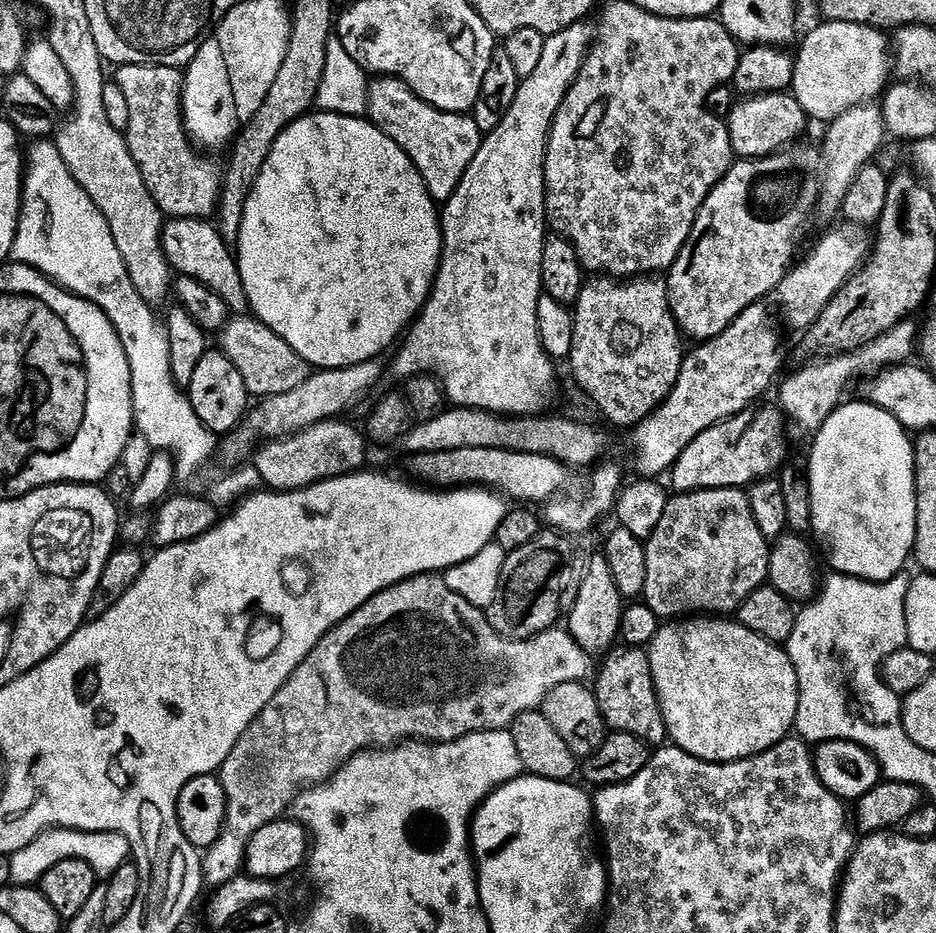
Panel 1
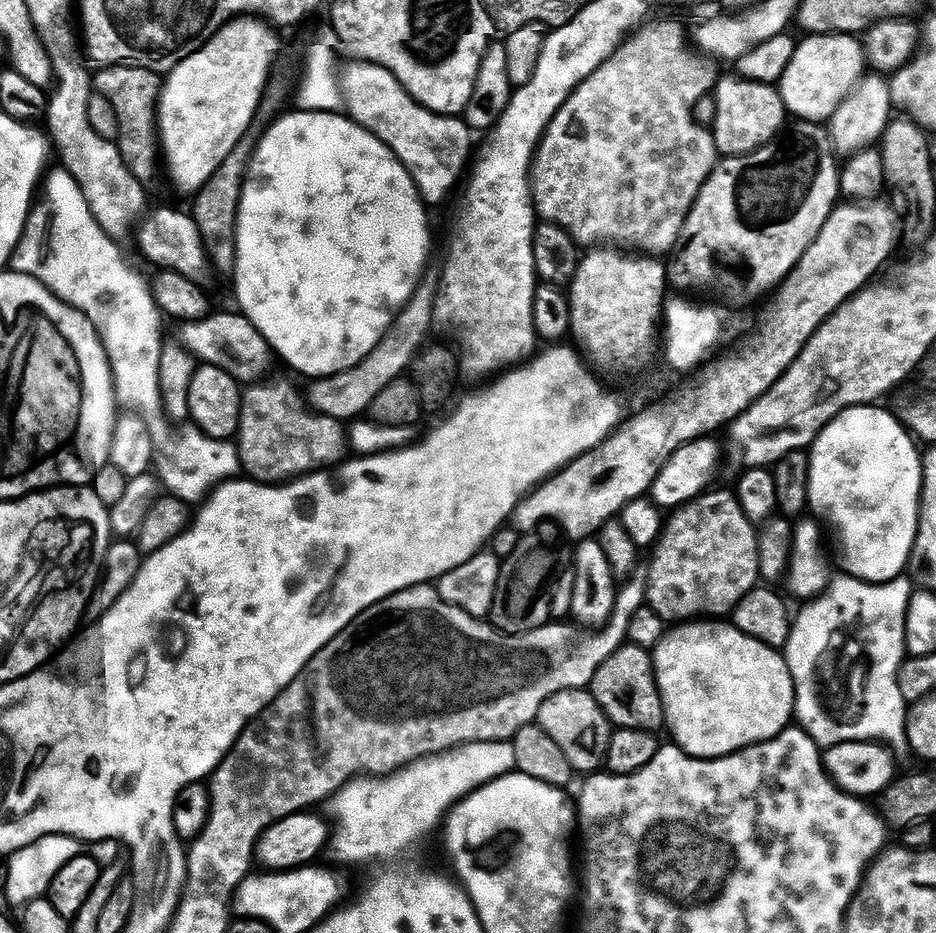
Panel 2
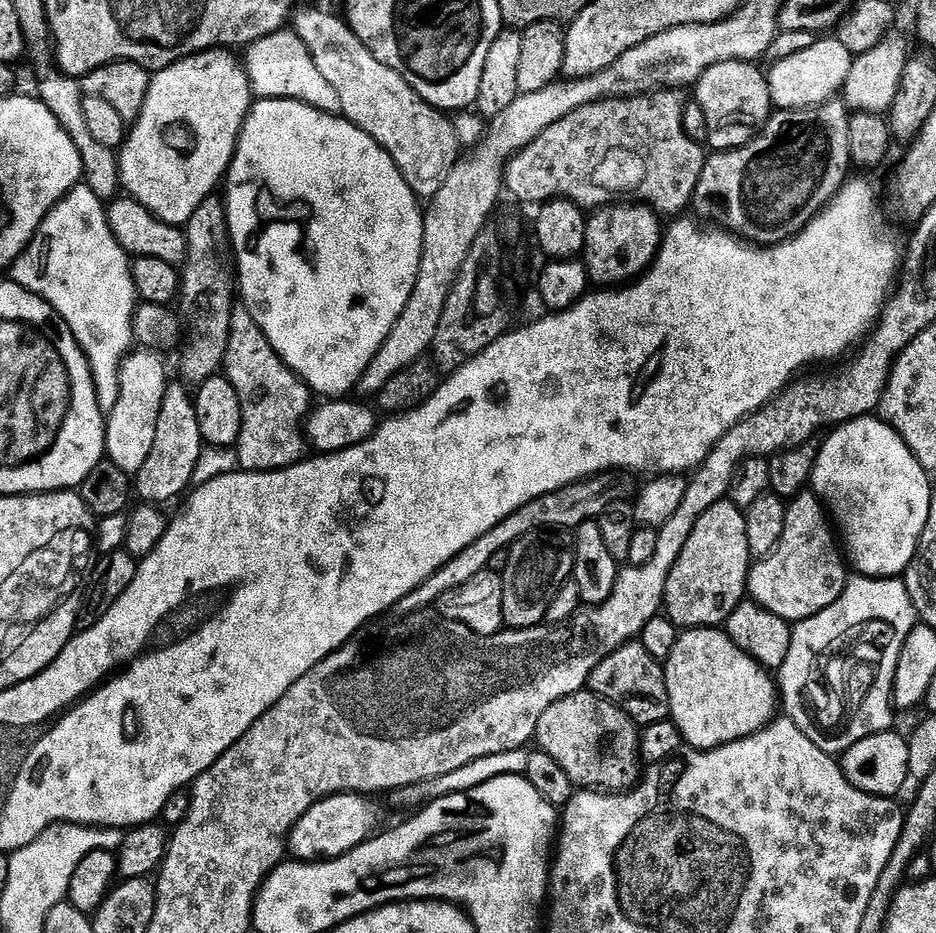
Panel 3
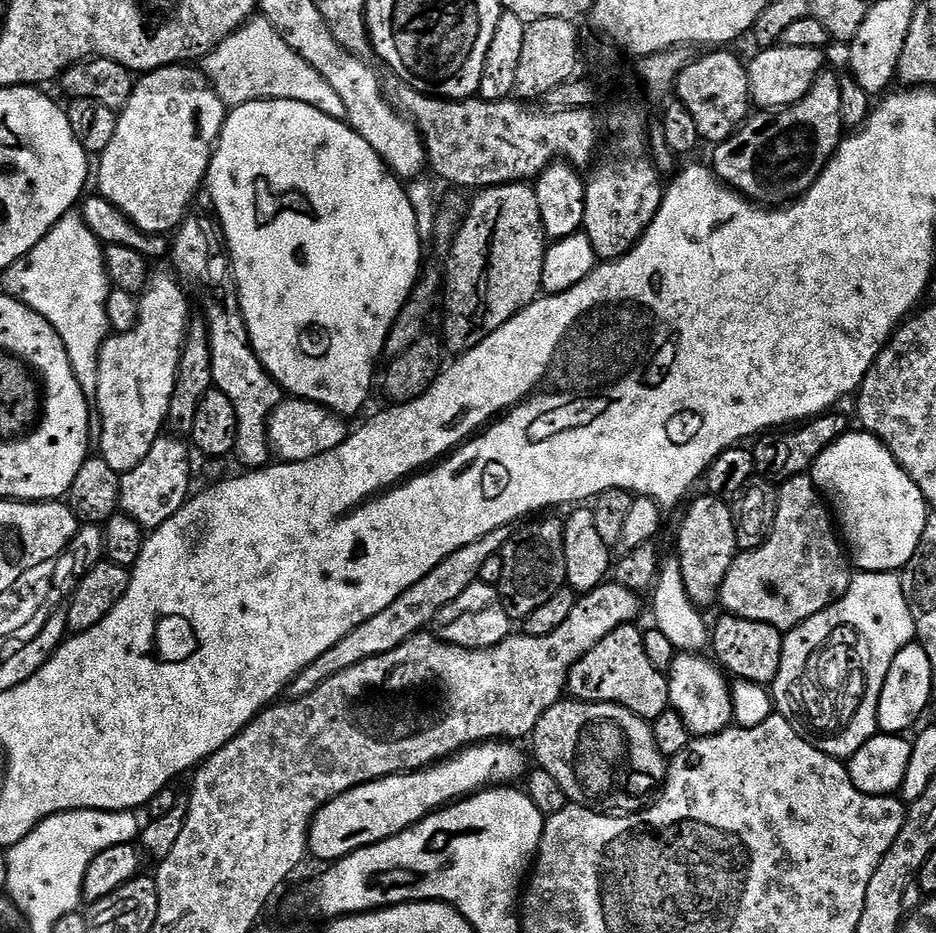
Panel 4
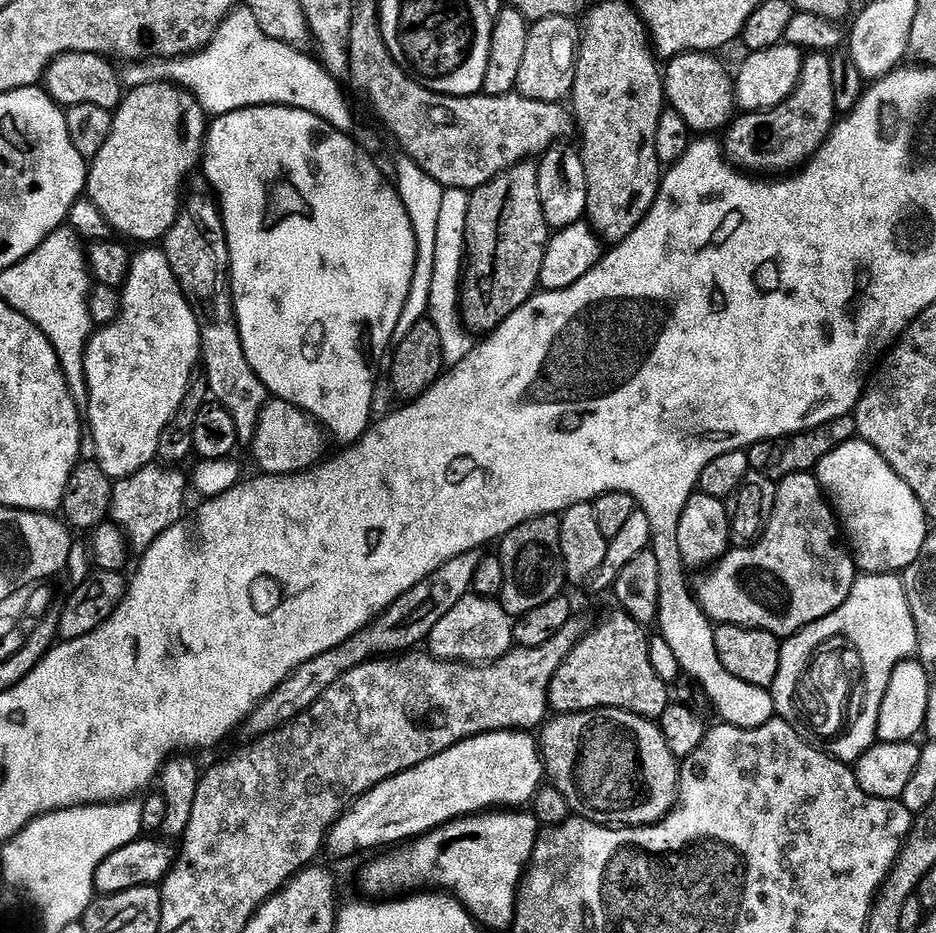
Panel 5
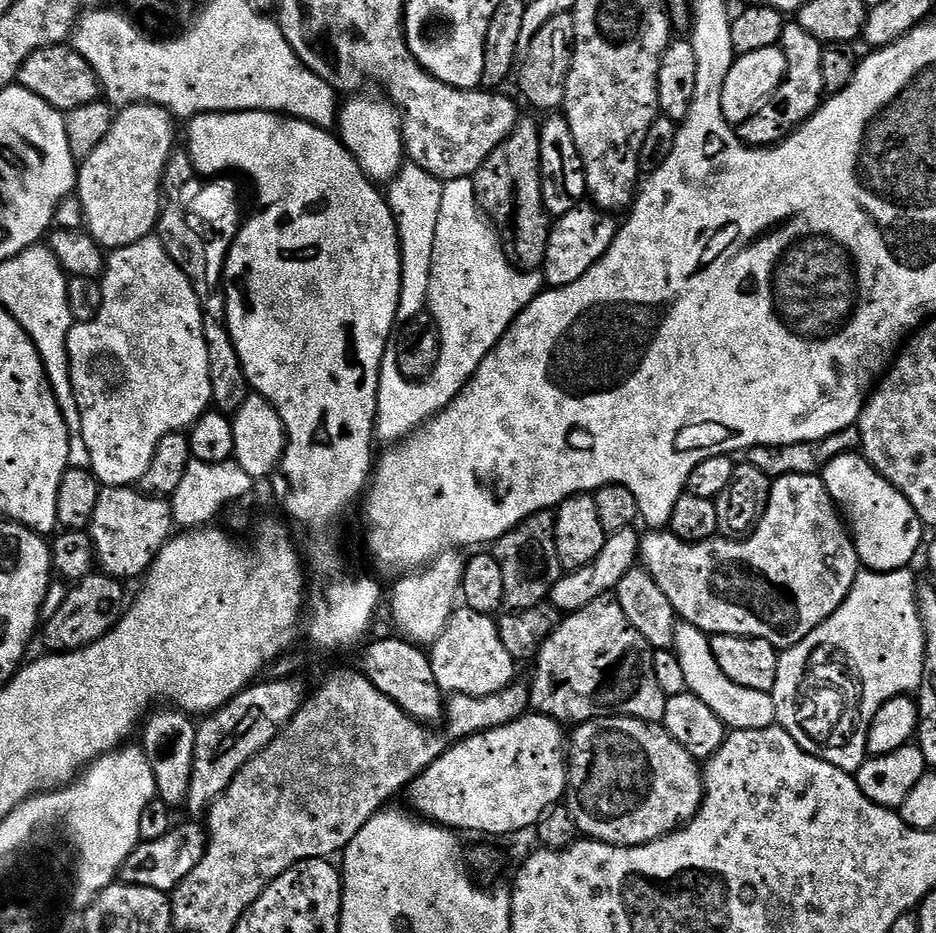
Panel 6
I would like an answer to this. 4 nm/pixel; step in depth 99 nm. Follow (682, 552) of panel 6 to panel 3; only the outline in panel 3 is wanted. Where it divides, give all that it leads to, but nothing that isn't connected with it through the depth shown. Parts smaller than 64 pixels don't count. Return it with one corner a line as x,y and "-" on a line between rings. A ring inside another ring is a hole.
811,490
799,492
787,501
787,506
782,538
770,555
753,563
748,572
747,595
758,606
778,614
778,618
799,622
838,602
850,572
833,521
816,493

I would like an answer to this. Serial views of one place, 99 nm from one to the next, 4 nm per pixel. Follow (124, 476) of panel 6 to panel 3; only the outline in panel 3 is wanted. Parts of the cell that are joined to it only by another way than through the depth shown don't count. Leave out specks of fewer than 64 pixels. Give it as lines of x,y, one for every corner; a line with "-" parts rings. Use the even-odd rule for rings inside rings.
136,350
120,361
120,389
112,403
112,411
106,416
104,446
107,459
129,474
142,470
142,462
150,458
150,450
154,446
158,414
170,383
164,360
160,356
163,355
156,350

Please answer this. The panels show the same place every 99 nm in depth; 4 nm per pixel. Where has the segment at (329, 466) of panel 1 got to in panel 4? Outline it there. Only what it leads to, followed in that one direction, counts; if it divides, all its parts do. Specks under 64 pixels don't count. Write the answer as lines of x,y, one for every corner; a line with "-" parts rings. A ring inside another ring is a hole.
191,216
175,229
171,237
170,261
176,267
175,275
189,289
192,287
196,291
200,308
204,311
202,319
208,325
212,383
215,391
226,394
226,398
230,398
230,406
234,406
234,456
245,464
245,469
263,468
270,460
268,419
282,401
282,389
262,366
262,362
256,357
256,351
252,349
248,327
236,293
236,280
231,277
232,257
228,255
228,246
219,223
212,218
207,220
204,216

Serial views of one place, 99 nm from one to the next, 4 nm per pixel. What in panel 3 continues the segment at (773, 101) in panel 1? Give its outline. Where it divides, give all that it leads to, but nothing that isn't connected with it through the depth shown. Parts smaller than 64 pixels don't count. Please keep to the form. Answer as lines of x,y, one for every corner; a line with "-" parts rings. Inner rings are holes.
746,60
718,62
718,66
710,66
706,74
696,79
696,104
704,115
709,149
725,152
746,146
774,114
768,77
756,67
755,63

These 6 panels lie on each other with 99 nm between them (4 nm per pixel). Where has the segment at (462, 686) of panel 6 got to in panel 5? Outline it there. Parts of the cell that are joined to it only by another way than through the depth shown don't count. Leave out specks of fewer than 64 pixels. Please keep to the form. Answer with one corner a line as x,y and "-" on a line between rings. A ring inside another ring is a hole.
469,594
450,610
434,626
428,636
426,648
435,659
443,662
459,662
464,666
488,666
500,661
514,647
512,638
513,617
496,600
487,600
475,594

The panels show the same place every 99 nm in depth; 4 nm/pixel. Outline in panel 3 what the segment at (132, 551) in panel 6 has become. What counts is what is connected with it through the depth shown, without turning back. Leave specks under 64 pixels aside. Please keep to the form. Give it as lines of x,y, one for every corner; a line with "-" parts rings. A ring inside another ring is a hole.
169,383
164,393
162,410
158,414
158,430
154,430
150,458
146,458
146,462
142,462
142,470
134,474
134,492
137,497
140,495
139,499
143,503
165,506
171,500
179,501
193,487
195,468
206,445
202,430
198,430
195,403
189,393
187,396
184,391
186,388
183,383

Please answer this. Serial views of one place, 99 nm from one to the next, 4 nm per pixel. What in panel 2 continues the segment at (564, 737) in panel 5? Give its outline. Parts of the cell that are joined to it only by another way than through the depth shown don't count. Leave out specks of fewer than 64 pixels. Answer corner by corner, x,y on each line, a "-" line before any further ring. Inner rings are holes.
582,688
562,690
546,698
546,702
542,702
538,727
546,734
550,734
554,742
558,742
562,754
570,758
570,766
577,773
596,774
605,767
612,749
614,725
602,710
602,706
598,706
591,691

